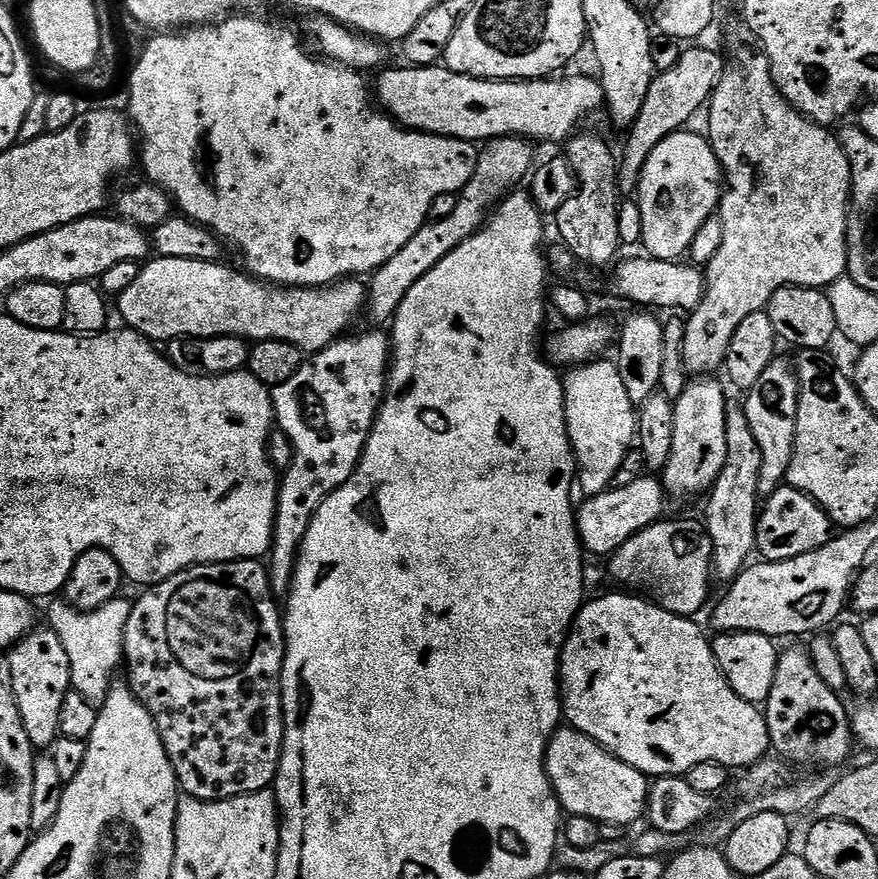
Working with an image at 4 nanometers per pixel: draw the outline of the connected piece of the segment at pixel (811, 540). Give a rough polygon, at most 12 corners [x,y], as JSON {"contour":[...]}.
{"contour":[[791,486],[763,501],[756,552],[798,558],[834,535],[832,519]]}

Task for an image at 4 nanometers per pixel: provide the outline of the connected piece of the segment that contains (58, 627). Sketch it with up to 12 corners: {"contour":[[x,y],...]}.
{"contour":[[56,598],[48,626],[73,691],[101,704],[123,661],[133,603],[80,612]]}

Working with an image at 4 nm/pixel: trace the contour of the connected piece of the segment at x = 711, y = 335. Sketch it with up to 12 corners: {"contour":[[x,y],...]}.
{"contour":[[724,28],[706,105],[722,244],[680,359],[723,369],[786,286],[848,271],[840,137]]}

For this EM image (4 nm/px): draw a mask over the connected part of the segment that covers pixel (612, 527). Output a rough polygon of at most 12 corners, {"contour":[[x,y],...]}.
{"contour":[[642,475],[579,505],[585,553],[607,558],[665,515],[666,489]]}

